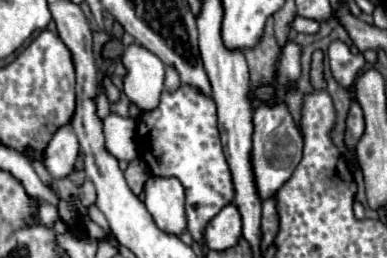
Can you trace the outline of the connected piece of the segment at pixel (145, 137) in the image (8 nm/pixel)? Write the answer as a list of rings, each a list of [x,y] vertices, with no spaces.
[[[182,85],[174,93],[164,91],[160,105],[138,117],[136,143],[152,175],[178,177],[184,185],[188,231],[200,241],[206,223],[234,199],[232,177],[216,125],[216,105],[188,85]]]

